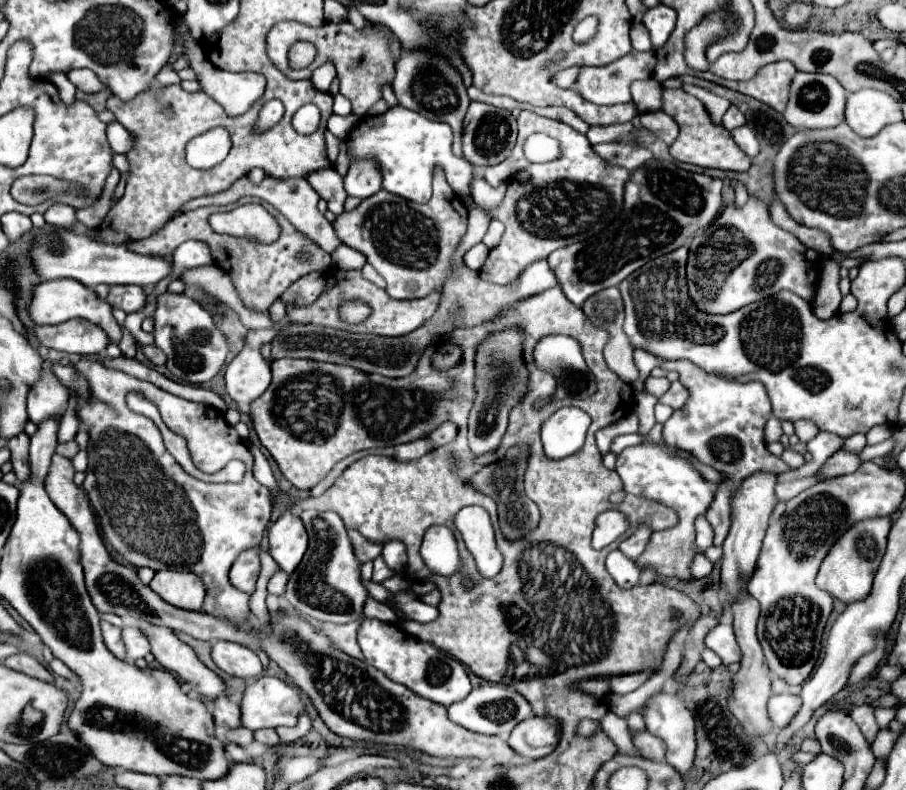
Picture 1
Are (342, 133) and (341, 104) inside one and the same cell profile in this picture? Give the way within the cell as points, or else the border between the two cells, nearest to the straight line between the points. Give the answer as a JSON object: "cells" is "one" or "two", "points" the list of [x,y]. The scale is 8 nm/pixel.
{"cells":"two","points":[[333,114],[338,116],[349,116],[352,113]]}

